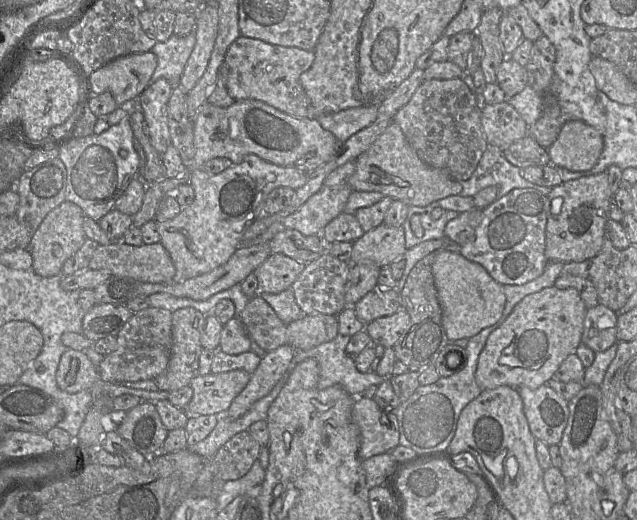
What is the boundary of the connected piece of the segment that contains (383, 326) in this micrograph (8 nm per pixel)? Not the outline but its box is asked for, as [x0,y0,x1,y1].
[365,309,410,347]

